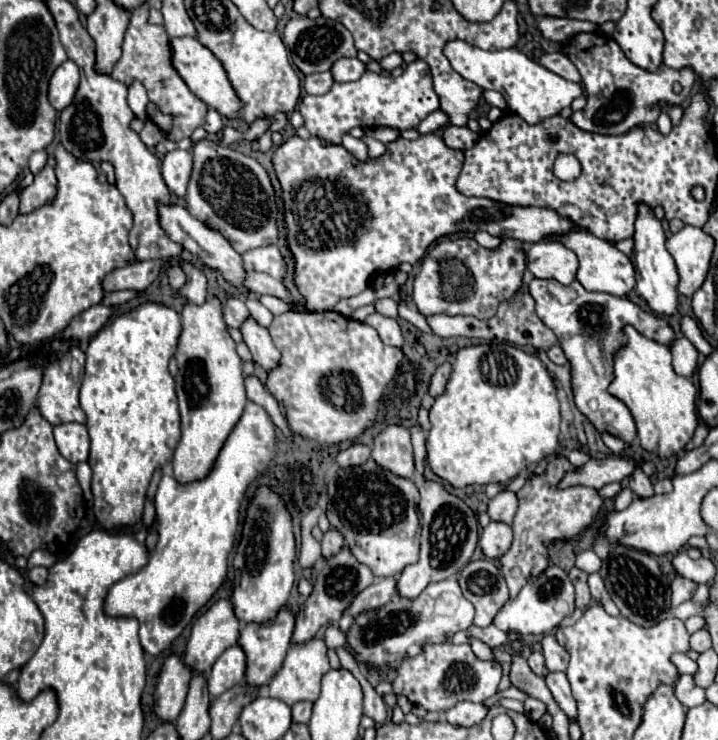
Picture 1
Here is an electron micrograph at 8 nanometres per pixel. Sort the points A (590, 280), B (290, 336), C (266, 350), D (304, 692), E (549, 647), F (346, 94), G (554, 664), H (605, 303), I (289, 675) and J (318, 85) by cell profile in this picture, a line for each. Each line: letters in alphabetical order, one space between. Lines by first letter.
A
B
C
D I
E G
F
H
J

